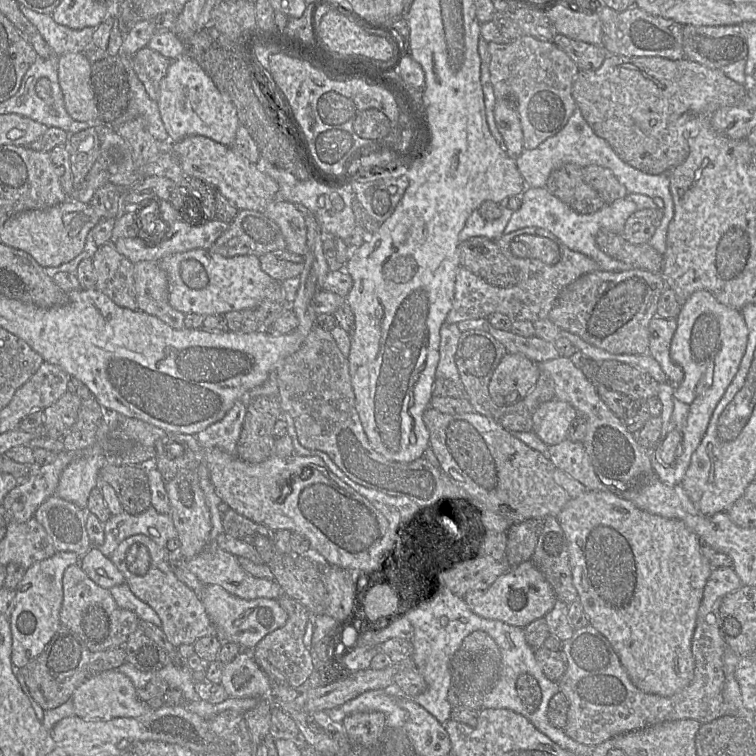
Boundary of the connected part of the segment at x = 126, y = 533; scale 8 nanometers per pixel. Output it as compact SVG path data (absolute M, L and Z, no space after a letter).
M152 505L137 515L125 511L112 515L104 523L104 534L103 544L97 548L109 559L118 545L132 535L145 535L163 548L166 547L168 540L177 538L171 515L157 512Z

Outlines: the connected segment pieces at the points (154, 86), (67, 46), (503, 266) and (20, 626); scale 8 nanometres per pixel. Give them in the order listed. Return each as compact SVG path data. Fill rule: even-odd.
M149 47L132 56L133 69L153 101L158 101L160 82L172 61Z
M19 4L21 13L37 28L40 35L57 56L67 53L84 53L92 43L96 28L71 29L56 23L50 14L42 14Z
M476 236L459 244L460 266L488 284L511 288L520 281L519 271L502 254L496 241Z
M56 552L52 557L30 566L16 588L15 606L10 616L12 634L11 661L21 669L38 657L60 627L63 601L63 575L67 567L79 564L74 552Z

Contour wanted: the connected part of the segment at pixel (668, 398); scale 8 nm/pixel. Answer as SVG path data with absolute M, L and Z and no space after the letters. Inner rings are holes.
M696 291L682 304L670 357L682 368L684 378L679 384L659 383L661 435L655 446L648 449L652 467L661 481L681 484L691 463L691 455L700 445L718 402L739 369L748 333L741 310L720 303L709 291Z

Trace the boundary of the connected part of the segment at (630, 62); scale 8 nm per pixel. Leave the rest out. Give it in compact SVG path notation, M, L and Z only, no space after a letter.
M608 54L602 65L596 70L579 70L572 84L572 97L581 110L581 113L599 137L605 139L616 154L627 164L648 174L669 173L671 170L683 163L689 155L689 144L684 136L685 125L693 117L705 115L712 117L716 111L722 107L734 106L742 103L747 94L747 86L739 84L727 77L722 70L708 68L689 59L669 60L659 56L624 56Z

